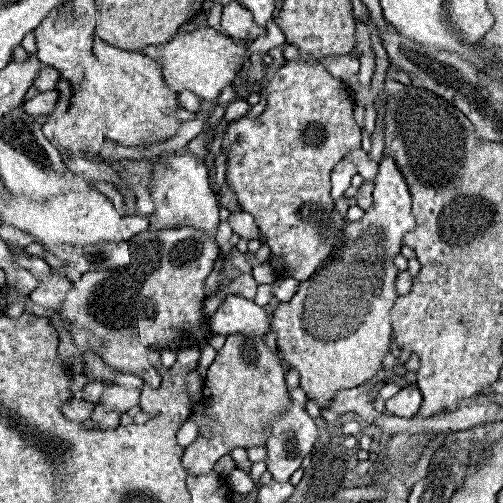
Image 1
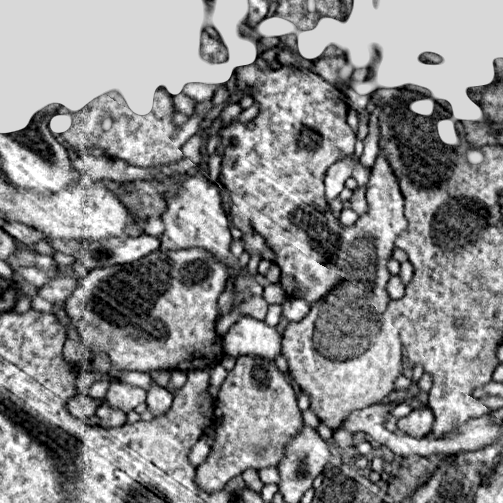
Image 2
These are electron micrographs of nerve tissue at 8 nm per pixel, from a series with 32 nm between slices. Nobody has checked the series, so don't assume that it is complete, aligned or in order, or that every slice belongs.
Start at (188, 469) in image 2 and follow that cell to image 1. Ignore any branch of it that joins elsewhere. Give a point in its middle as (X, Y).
(50, 489)

